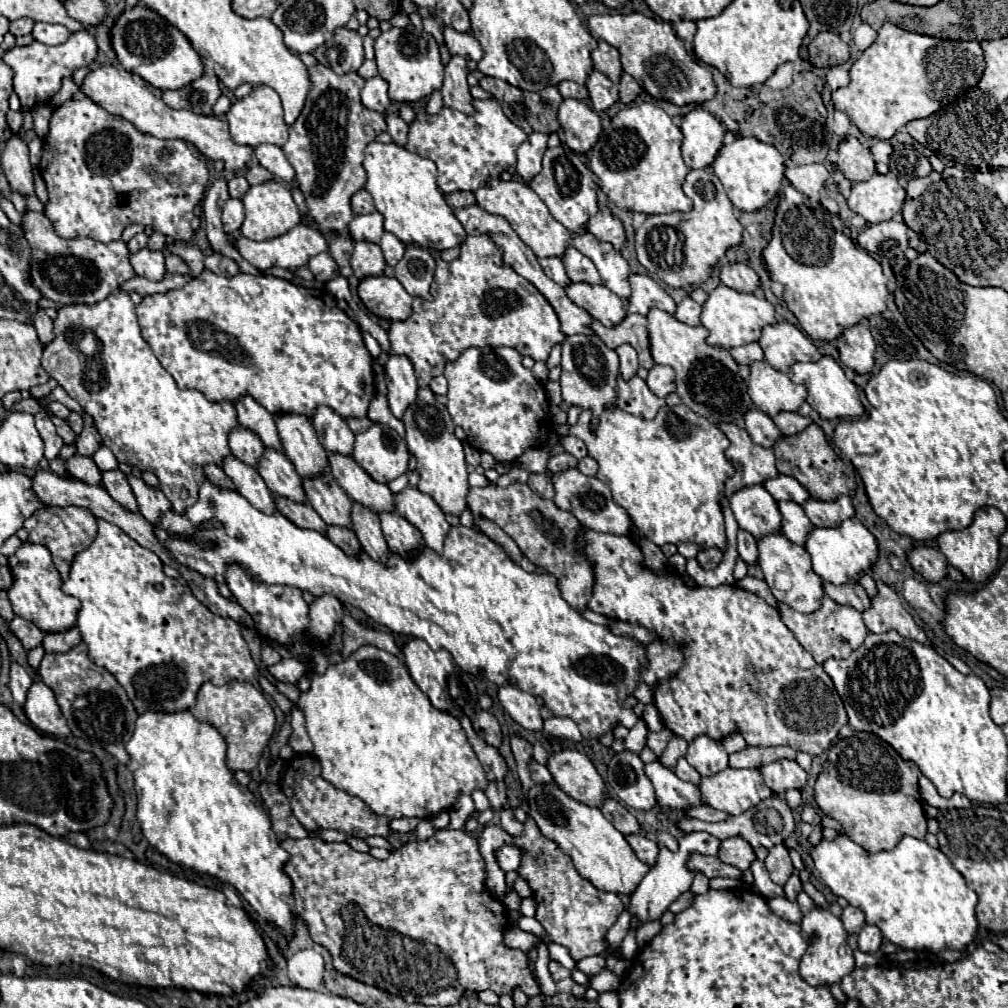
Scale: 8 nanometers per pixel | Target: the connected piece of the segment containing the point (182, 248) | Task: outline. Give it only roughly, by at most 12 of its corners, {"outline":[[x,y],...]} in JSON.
{"outline":[[175,241],[169,250],[179,255],[191,277],[205,269],[205,255],[197,245]]}

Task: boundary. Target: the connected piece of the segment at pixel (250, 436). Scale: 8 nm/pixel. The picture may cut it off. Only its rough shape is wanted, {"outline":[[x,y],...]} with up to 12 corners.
{"outline":[[237,425],[229,433],[229,447],[251,467],[265,445],[257,433]]}

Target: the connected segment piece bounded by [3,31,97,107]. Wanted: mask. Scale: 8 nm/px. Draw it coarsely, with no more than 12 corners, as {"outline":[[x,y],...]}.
{"outline":[[87,31],[63,45],[5,51],[23,107],[49,103],[61,79],[97,57]]}

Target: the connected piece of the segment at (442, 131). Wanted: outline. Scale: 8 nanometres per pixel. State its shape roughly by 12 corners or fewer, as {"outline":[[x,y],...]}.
{"outline":[[497,99],[409,123],[405,149],[435,161],[443,193],[517,163],[527,133]]}

